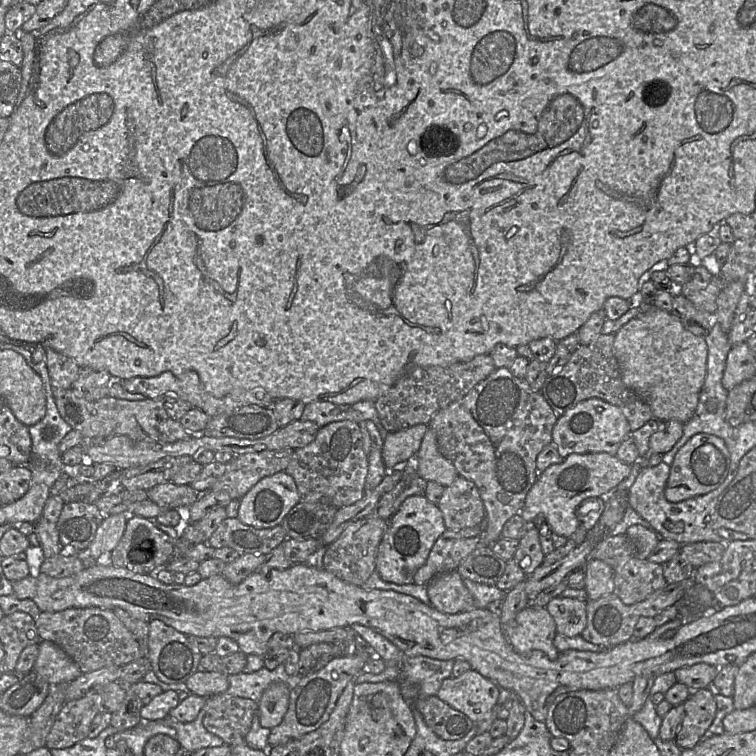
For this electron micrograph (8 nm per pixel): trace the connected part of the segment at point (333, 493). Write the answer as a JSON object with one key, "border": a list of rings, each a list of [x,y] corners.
{"border":[[[343,420],[319,428],[314,441],[294,450],[285,472],[294,479],[302,502],[331,504],[339,509],[359,501],[365,494],[368,473],[359,424]]]}

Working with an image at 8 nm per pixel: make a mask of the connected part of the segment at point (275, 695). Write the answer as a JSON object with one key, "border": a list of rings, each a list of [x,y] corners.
{"border":[[[274,682],[263,692],[258,716],[262,727],[272,729],[279,725],[289,706],[291,689],[284,682]]]}

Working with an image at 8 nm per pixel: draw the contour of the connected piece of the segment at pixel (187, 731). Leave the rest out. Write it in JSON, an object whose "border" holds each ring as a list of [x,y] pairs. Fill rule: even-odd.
{"border":[[[205,701],[205,705],[194,721],[183,723],[167,716],[162,719],[162,723],[176,730],[180,746],[188,753],[208,747],[220,747],[225,742],[220,737],[208,732],[203,725],[206,712],[207,702]]]}

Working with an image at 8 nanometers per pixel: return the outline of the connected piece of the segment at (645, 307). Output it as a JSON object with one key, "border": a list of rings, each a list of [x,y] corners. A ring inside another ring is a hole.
{"border":[[[643,300],[639,307],[641,312],[615,334],[613,353],[619,364],[622,381],[650,406],[656,420],[687,423],[696,413],[700,392],[706,380],[708,348],[705,338],[688,331],[676,314],[661,310],[652,303],[643,303]]]}

